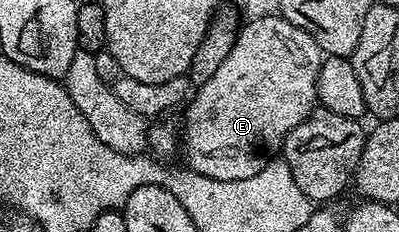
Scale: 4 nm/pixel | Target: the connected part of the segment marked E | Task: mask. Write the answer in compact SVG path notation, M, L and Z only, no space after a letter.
M256 17L239 26L233 49L206 83L191 94L184 113L182 151L187 168L210 179L233 181L258 175L283 150L284 141L317 108L316 80L320 74L322 54L318 43L300 27L284 17Z

